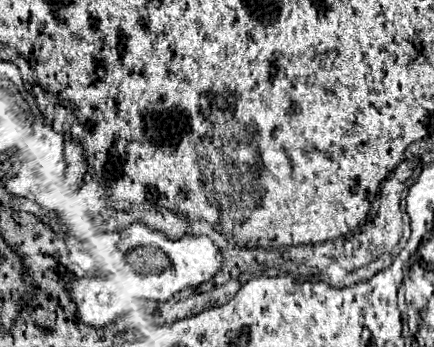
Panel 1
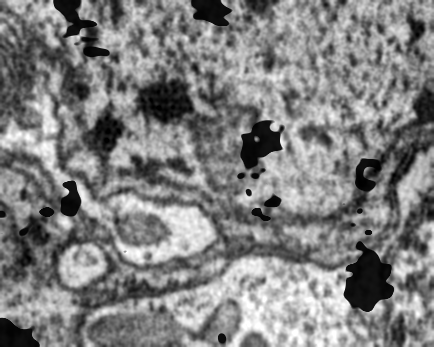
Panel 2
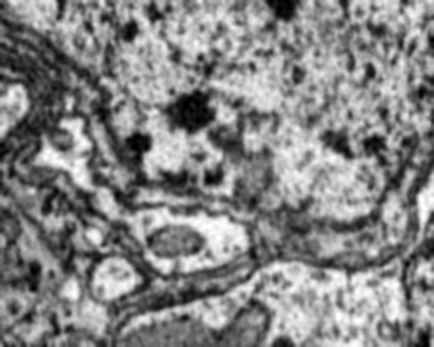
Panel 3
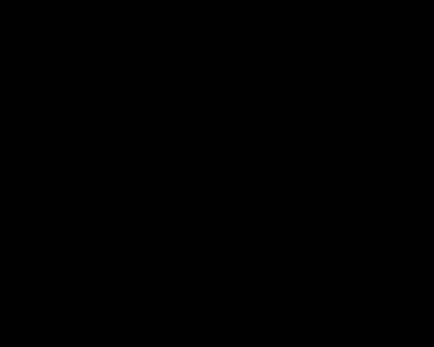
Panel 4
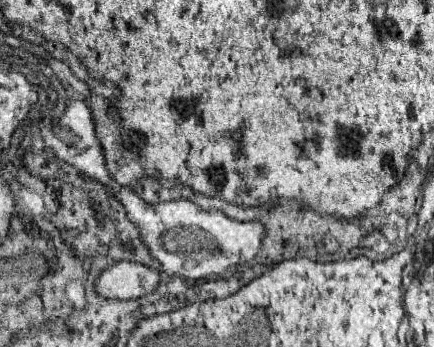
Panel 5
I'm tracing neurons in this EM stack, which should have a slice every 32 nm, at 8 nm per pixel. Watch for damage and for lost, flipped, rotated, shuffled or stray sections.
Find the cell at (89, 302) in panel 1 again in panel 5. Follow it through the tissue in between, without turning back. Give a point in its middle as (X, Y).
(125, 280)

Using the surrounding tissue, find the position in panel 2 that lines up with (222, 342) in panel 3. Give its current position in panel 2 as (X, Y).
(197, 337)

